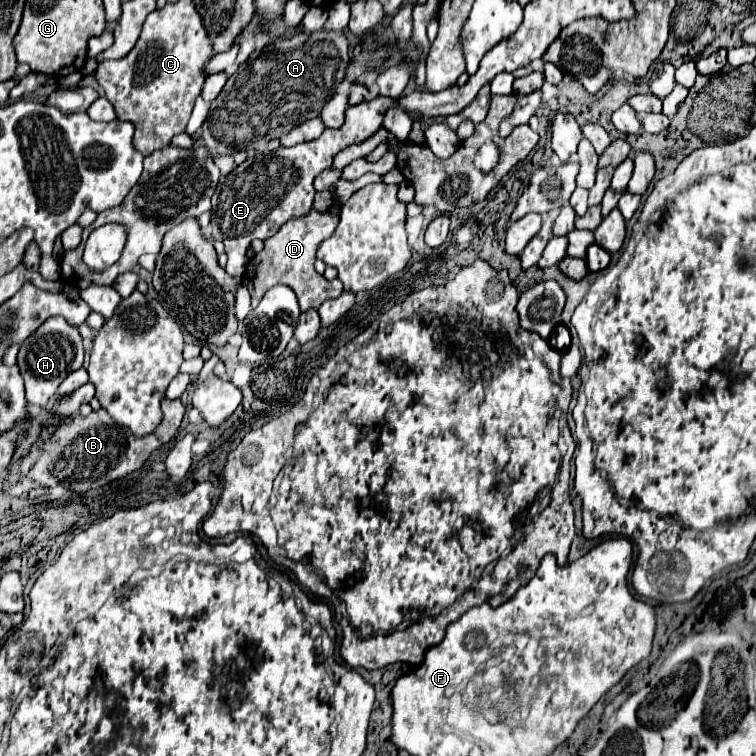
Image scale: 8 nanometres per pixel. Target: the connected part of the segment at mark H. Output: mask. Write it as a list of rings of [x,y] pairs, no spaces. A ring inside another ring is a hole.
[[[60,316],[46,320],[32,336],[28,336],[28,340],[24,340],[18,352],[18,368],[24,378],[28,404],[46,408],[56,398],[56,390],[62,384],[62,380],[70,372],[76,372],[82,366],[82,358],[84,358],[84,348],[78,328],[68,324]]]

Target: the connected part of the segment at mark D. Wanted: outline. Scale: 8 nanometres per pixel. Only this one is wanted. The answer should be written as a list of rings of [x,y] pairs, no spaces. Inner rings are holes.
[[[310,210],[304,218],[294,218],[294,220],[286,222],[278,234],[268,238],[264,242],[264,250],[252,258],[252,268],[248,262],[248,268],[244,274],[244,282],[248,284],[248,288],[250,288],[250,276],[252,276],[252,290],[250,290],[252,292],[252,308],[256,308],[260,298],[264,296],[264,292],[276,284],[286,284],[296,292],[302,312],[306,312],[310,308],[320,308],[320,304],[328,298],[338,298],[342,294],[340,280],[338,278],[326,280],[322,274],[318,274],[314,270],[318,246],[322,240],[329,238],[334,233],[336,224],[338,224],[338,212]]]

